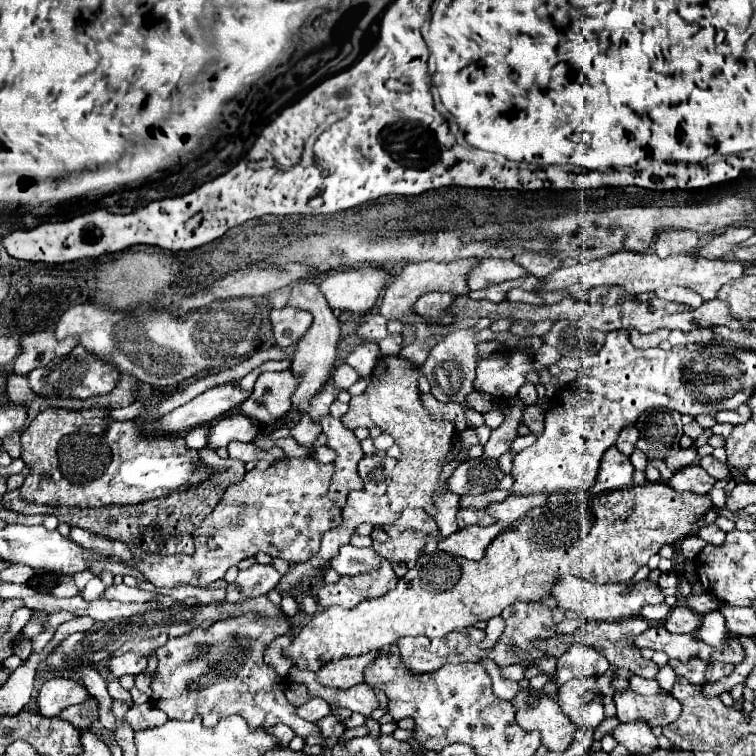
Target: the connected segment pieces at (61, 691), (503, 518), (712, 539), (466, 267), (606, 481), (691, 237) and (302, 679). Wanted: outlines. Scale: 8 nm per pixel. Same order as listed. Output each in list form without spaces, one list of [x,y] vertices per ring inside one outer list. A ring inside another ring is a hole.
[[[52,678],[44,682],[38,694],[38,712],[42,716],[58,716],[62,708],[88,700],[82,684],[68,678]]]
[[[512,494],[508,500],[488,506],[486,512],[490,516],[494,516],[498,522],[512,526],[512,522],[518,522],[520,518],[524,518],[528,514],[528,510],[532,510],[536,506],[544,506],[546,500],[548,500],[546,494],[526,494],[526,496]]]
[[[706,524],[706,526],[698,528],[698,536],[700,536],[702,540],[714,544],[714,546],[724,544],[724,538],[726,538],[726,534],[724,534],[716,524]]]
[[[466,258],[466,260],[454,260],[454,262],[434,262],[434,260],[426,260],[426,262],[412,262],[406,264],[398,276],[394,276],[394,280],[386,286],[386,296],[382,298],[380,304],[380,314],[386,316],[388,320],[396,320],[400,318],[400,314],[408,314],[412,312],[414,302],[428,292],[450,292],[450,294],[468,294],[470,288],[466,286],[466,276],[472,270],[472,266],[476,264],[476,258]]]
[[[612,446],[600,462],[596,484],[590,488],[590,492],[600,494],[608,490],[626,488],[632,484],[632,474],[634,474],[634,468],[630,464],[630,458],[624,456],[616,446]]]
[[[664,230],[658,234],[656,240],[656,254],[668,256],[668,254],[688,254],[696,246],[700,246],[698,234],[690,230]]]
[[[296,666],[288,672],[288,678],[290,678],[292,682],[306,684],[306,688],[310,690],[310,694],[324,698],[328,704],[338,706],[338,708],[350,708],[352,712],[360,712],[360,714],[364,714],[366,718],[368,718],[376,708],[380,708],[380,702],[378,702],[374,690],[372,690],[368,684],[358,684],[358,686],[348,688],[348,690],[330,688],[330,686],[324,686],[324,684],[316,682],[316,674],[314,674],[314,672],[300,670],[300,668],[296,668]]]

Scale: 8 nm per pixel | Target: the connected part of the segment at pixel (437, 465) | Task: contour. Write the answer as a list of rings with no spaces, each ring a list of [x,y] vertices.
[[[382,356],[370,376],[368,388],[364,394],[350,400],[348,412],[342,416],[342,424],[348,430],[356,428],[380,428],[390,434],[402,450],[402,460],[396,464],[394,476],[388,484],[386,496],[392,512],[402,512],[406,508],[420,508],[432,518],[436,516],[436,496],[444,494],[440,484],[440,474],[444,458],[454,446],[456,428],[448,420],[430,418],[428,410],[422,406],[420,388],[418,388],[420,368],[402,356]]]

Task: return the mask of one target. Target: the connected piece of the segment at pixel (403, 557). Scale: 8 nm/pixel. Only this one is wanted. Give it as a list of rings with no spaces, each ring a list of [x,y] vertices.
[[[382,528],[372,530],[372,548],[390,560],[398,578],[402,578],[418,560],[426,546],[426,536],[414,530],[406,530],[400,536],[388,536]]]

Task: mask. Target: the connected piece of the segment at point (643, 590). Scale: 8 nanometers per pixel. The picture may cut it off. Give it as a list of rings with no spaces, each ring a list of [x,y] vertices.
[[[570,574],[564,576],[564,578],[556,578],[556,582],[552,584],[552,596],[558,602],[558,608],[574,610],[588,620],[602,620],[602,622],[614,622],[614,620],[640,616],[640,610],[646,604],[658,604],[658,602],[664,600],[664,594],[660,592],[660,586],[652,584],[650,580],[642,580],[642,582],[632,584],[632,586],[612,584],[612,582],[596,584],[596,582],[588,582],[584,578],[576,578],[576,576],[570,576]]]

